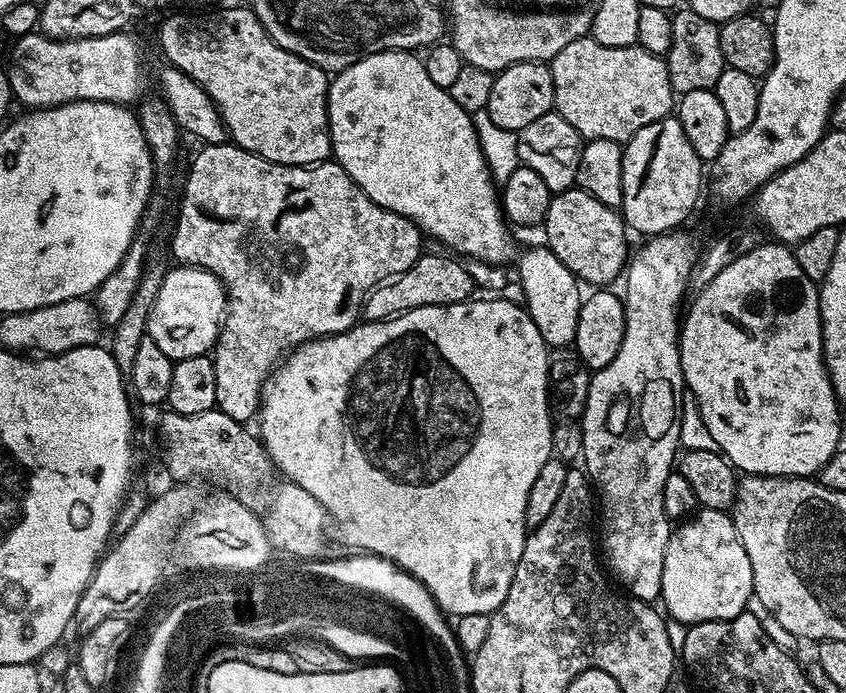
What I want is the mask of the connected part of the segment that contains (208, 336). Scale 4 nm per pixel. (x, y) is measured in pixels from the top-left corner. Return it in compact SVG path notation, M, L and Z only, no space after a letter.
M169 267L148 315L147 339L158 342L162 354L174 362L207 356L216 347L225 311L224 287L218 277L201 268Z

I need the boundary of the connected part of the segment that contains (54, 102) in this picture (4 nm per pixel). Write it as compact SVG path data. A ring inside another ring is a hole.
M39 31L25 36L15 37L12 57L6 61L12 95L25 109L56 108L60 104L69 104L75 100L101 100L111 104L132 106L145 95L144 91L144 56L127 31L111 32L94 38L77 40L52 40Z

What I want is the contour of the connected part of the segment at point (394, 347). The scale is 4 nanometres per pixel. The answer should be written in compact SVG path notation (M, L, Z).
M469 298L461 304L447 304L446 306L422 306L409 312L404 312L401 316L395 316L389 320L364 320L358 322L350 330L339 332L337 336L321 336L318 340L307 340L305 344L299 344L293 348L282 363L272 369L271 376L264 381L263 389L260 393L260 411L258 421L260 420L260 432L258 439L263 444L264 449L268 451L268 457L272 459L273 465L285 472L287 479L293 484L302 486L302 490L310 490L314 498L324 508L325 513L336 523L336 528L340 531L340 536L349 544L349 549L359 550L364 554L380 556L392 564L403 568L405 572L415 578L418 582L424 584L426 590L436 600L440 611L449 617L455 618L462 614L491 614L499 610L506 594L510 590L510 582L514 578L514 570L518 566L518 558L522 558L524 549L524 538L526 529L524 526L524 515L526 514L526 498L530 498L530 486L534 486L534 478L538 478L538 470L552 456L552 426L553 417L548 417L548 404L550 408L550 385L548 383L548 353L550 351L547 344L544 343L542 334L538 326L530 318L527 307L515 304L512 300L476 300Z

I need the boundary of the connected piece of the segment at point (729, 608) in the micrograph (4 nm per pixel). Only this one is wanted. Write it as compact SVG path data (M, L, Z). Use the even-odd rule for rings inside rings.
M701 507L691 518L673 527L666 542L666 558L662 558L660 600L663 611L675 623L691 626L734 619L747 609L748 599L754 595L753 582L746 546L742 546L727 511Z

